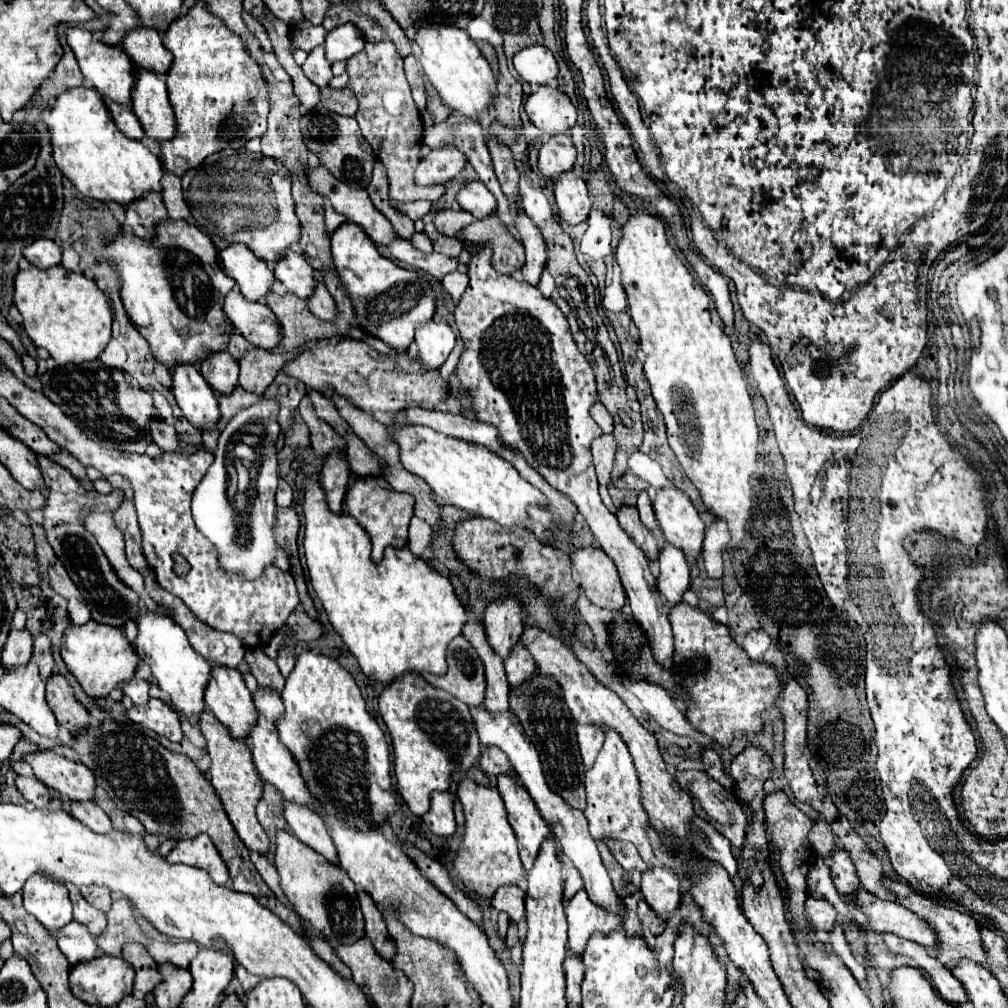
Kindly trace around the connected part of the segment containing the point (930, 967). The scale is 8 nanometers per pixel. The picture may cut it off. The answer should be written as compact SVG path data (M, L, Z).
M885 933L883 941L887 943L887 947L893 953L901 953L901 955L911 957L923 971L927 971L931 975L931 981L933 981L937 993L943 999L947 999L949 1003L955 1003L955 1005L965 1003L969 999L963 985L961 985L961 981L957 981L955 975L949 969L945 969L943 963L939 963L935 957L931 957L923 945L901 939L901 937L895 937L891 933Z

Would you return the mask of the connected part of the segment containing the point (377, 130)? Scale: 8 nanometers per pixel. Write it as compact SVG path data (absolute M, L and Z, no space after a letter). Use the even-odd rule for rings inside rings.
M391 41L365 43L363 51L347 59L347 87L355 93L359 109L355 119L367 143L373 147L375 157L385 165L389 177L389 197L399 203L427 199L439 201L445 193L445 185L415 185L415 165L421 161L421 135L423 123L419 109L411 97L409 83L403 71L403 57L397 53Z

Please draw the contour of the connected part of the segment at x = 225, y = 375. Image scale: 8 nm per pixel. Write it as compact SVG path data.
M215 353L211 357L207 357L201 365L199 371L203 375L203 379L211 385L211 389L215 393L221 395L229 395L235 387L237 387L237 379L239 379L239 363L227 353Z

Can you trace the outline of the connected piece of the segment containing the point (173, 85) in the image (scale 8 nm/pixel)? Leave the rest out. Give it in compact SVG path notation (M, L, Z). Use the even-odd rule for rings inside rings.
M197 3L183 17L175 19L169 25L167 33L163 35L163 45L173 53L173 65L167 73L167 89L169 89L169 99L177 117L177 135L171 141L165 141L161 145L163 165L169 173L175 173L181 177L185 171L203 163L207 155L217 153L225 147L239 149L249 139L261 137L267 131L269 101L267 101L263 67L257 59L253 59L251 51L245 47L241 37L231 33L227 25L223 25L219 17L215 17L207 9L207 5Z

